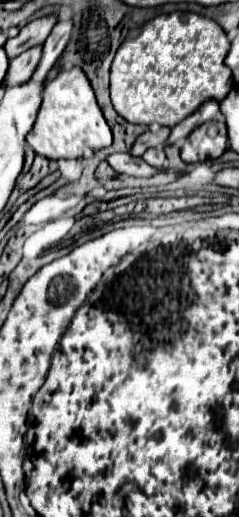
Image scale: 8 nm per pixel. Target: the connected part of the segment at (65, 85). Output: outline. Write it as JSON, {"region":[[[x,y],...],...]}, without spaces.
{"region":[[[71,68],[67,72],[59,72],[57,78],[47,82],[43,90],[43,102],[37,114],[37,120],[27,134],[29,146],[49,160],[61,158],[81,158],[85,148],[101,150],[111,146],[111,130],[105,122],[101,108],[95,100],[93,88],[87,82],[87,76],[79,68]]]}

